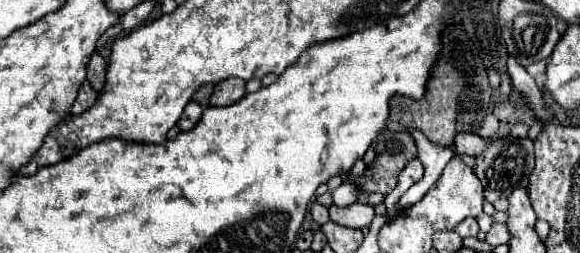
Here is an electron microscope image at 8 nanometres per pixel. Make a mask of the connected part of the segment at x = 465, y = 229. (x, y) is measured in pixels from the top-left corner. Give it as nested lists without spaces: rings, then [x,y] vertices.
[[[464,219],[464,223],[460,223],[460,227],[456,227],[456,233],[460,237],[476,237],[478,235],[476,219]]]

